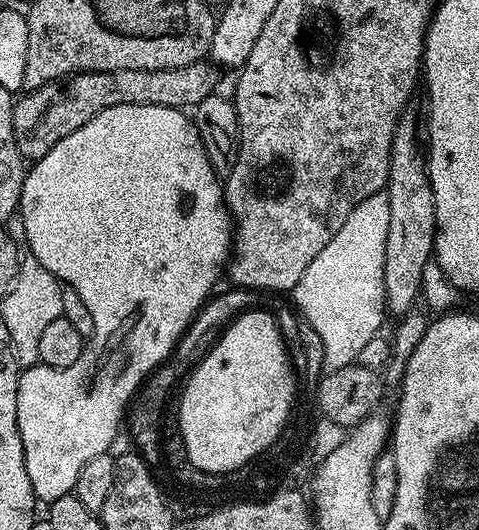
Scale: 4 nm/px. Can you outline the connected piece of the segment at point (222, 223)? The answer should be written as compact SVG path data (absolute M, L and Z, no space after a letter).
M113 106L109 110L101 110L101 114L97 114L97 118L93 118L89 122L85 122L85 126L81 126L81 130L73 130L73 134L69 134L65 138L61 138L61 142L57 142L53 146L53 150L49 150L49 154L45 154L42 158L34 161L30 165L27 177L23 179L23 189L21 190L21 198L19 199L18 219L23 221L25 226L25 234L22 239L28 244L30 255L37 258L37 262L41 262L41 266L45 266L45 270L49 270L59 279L66 287L77 290L77 294L81 294L81 298L85 302L85 306L89 306L89 314L93 314L93 334L86 341L81 358L77 358L77 362L73 362L73 366L65 366L64 368L54 368L53 366L45 366L44 364L36 364L33 368L25 368L20 371L19 385L17 386L17 426L21 430L21 446L25 450L25 470L29 470L29 482L33 482L33 494L36 501L42 502L44 505L51 505L57 498L65 498L72 495L75 491L75 483L81 475L81 466L85 466L85 462L90 462L92 458L97 458L97 454L102 452L111 452L113 446L111 443L115 440L115 435L119 432L119 424L124 423L125 413L131 403L132 396L139 390L140 384L176 351L176 345L183 337L183 333L190 327L192 320L198 315L200 309L207 303L209 297L216 291L215 283L219 280L219 275L222 277L225 272L224 265L228 263L231 250L233 247L233 225L230 215L227 211L227 205L223 198L224 185L221 183L221 178L215 172L215 167L209 162L207 151L203 145L203 140L199 137L199 132L195 129L194 119L186 111L170 108L169 106Z

